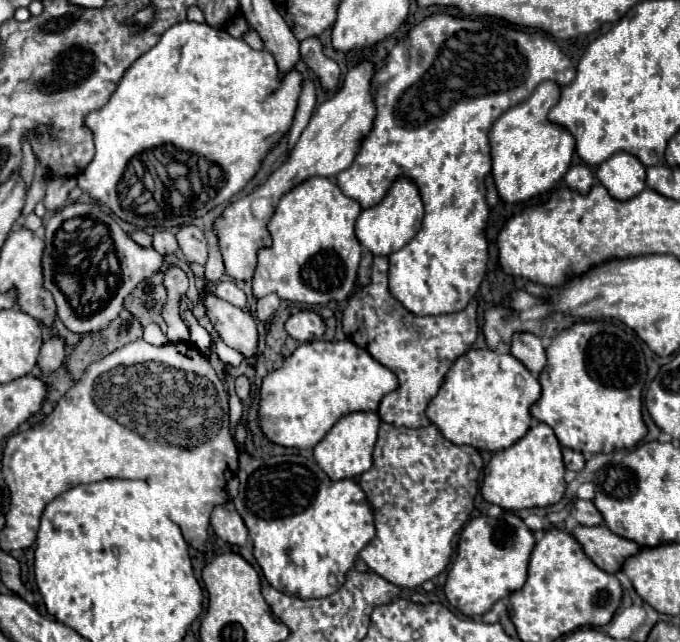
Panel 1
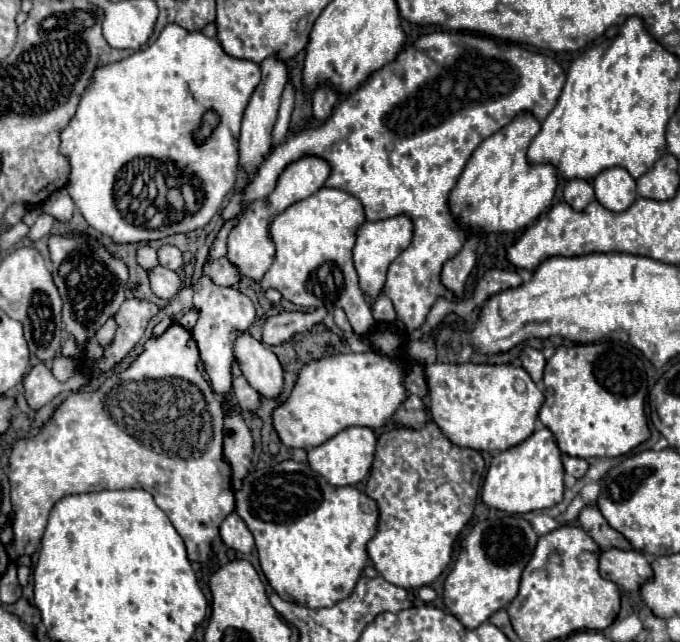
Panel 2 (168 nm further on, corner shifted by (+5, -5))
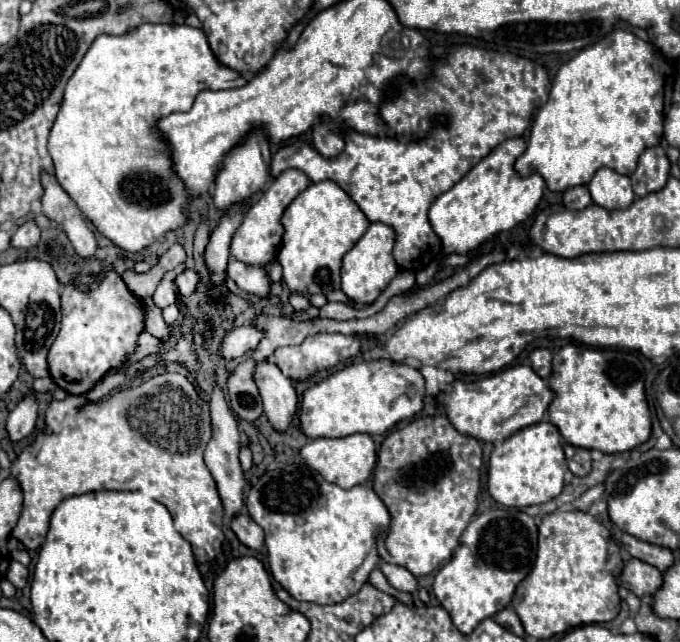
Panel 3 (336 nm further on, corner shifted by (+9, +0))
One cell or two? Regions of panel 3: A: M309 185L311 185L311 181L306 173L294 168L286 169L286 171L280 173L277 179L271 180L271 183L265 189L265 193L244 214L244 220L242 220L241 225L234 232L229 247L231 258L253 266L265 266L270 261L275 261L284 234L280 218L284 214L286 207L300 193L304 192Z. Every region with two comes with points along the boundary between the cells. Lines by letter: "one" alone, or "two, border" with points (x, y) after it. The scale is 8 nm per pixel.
A: one

